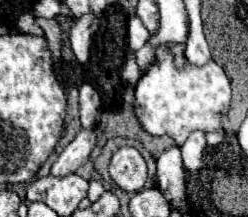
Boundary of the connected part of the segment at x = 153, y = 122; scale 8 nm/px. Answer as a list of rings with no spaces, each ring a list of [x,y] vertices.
[[[170,42],[156,46],[154,62],[140,76],[140,80],[134,88],[134,112],[136,112],[138,124],[152,136],[170,136],[172,140],[176,140],[178,146],[182,146],[194,130],[200,130],[204,134],[222,130],[224,134],[228,134],[230,132],[228,110],[230,110],[230,80],[228,80],[224,68],[218,66],[214,60],[206,62],[204,66],[194,66],[194,64],[186,62],[180,68],[174,64],[174,56],[170,52]]]

